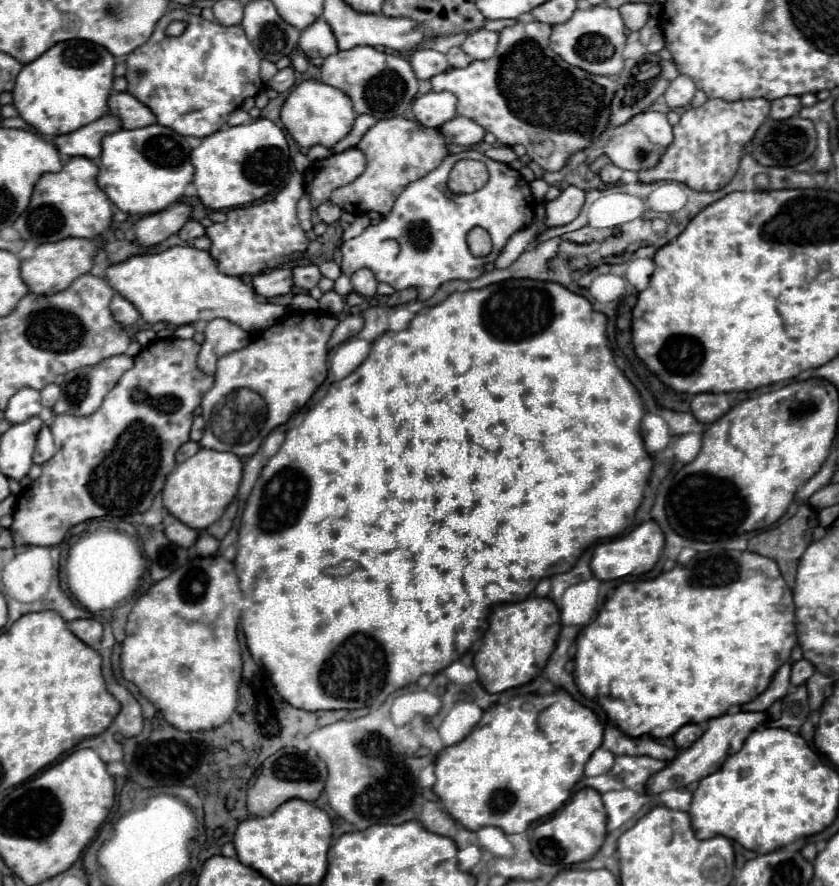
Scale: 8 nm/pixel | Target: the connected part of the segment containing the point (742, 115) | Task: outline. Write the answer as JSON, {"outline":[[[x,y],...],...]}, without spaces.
{"outline":[[[713,98],[699,108],[685,110],[679,124],[673,128],[675,140],[661,158],[661,164],[657,164],[657,168],[651,168],[649,172],[639,172],[639,180],[641,182],[675,180],[687,184],[697,192],[721,190],[733,180],[739,168],[741,152],[745,144],[751,142],[757,128],[769,116],[769,106],[771,106],[769,100],[765,98],[737,102]]]}

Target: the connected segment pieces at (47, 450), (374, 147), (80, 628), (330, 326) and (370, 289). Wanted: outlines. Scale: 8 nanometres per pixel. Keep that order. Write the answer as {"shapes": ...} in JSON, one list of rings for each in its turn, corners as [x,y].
{"shapes":[[[[43,426],[39,436],[37,436],[37,448],[35,448],[35,454],[33,454],[33,462],[43,464],[53,456],[53,452],[55,452],[55,444],[53,444],[51,430],[47,426]]],[[[399,116],[389,120],[379,120],[371,130],[367,130],[367,134],[357,144],[357,148],[367,158],[365,172],[355,182],[337,188],[331,194],[331,202],[355,216],[371,210],[379,214],[389,214],[397,196],[405,190],[407,184],[427,176],[433,168],[437,168],[437,164],[441,164],[441,160],[447,156],[445,144],[447,140],[441,136],[439,130],[423,128],[415,120],[407,120]]],[[[89,618],[89,620],[73,620],[67,624],[67,628],[79,638],[83,640],[87,646],[95,646],[97,642],[101,642],[101,634],[103,634],[103,626]]],[[[291,312],[275,326],[267,328],[249,346],[221,356],[217,362],[215,384],[203,396],[203,402],[201,402],[203,418],[209,422],[213,408],[225,396],[229,396],[231,392],[235,392],[239,388],[249,388],[249,390],[263,396],[263,400],[267,404],[267,424],[263,426],[261,434],[255,436],[251,442],[235,444],[235,446],[229,446],[229,444],[221,442],[219,438],[215,438],[211,428],[205,426],[201,446],[211,448],[211,450],[229,450],[229,452],[235,452],[239,458],[253,456],[259,450],[265,436],[273,428],[285,424],[291,418],[291,414],[295,414],[299,408],[303,408],[307,404],[307,400],[313,396],[313,392],[317,390],[317,386],[325,380],[325,376],[327,376],[325,362],[327,362],[327,352],[329,352],[327,340],[337,324],[339,324],[339,320],[335,316],[325,314],[325,312]]],[[[361,268],[357,270],[353,276],[351,276],[351,282],[353,282],[353,290],[359,292],[361,296],[375,296],[377,294],[377,278],[375,274],[369,270],[369,268]]]]}

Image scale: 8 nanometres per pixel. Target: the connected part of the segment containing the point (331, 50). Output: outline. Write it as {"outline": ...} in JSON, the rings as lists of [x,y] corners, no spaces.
{"outline":[[[319,18],[301,32],[299,48],[303,50],[303,54],[307,58],[317,58],[317,56],[327,58],[337,52],[337,40],[335,40],[329,24],[325,24],[325,20]]]}

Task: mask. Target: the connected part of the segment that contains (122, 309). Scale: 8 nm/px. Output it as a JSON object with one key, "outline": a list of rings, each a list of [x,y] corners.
{"outline":[[[115,294],[113,300],[111,300],[111,312],[113,312],[113,318],[119,324],[123,324],[123,326],[131,326],[139,318],[137,308],[129,300],[125,300],[123,296],[119,296],[119,294]]]}

